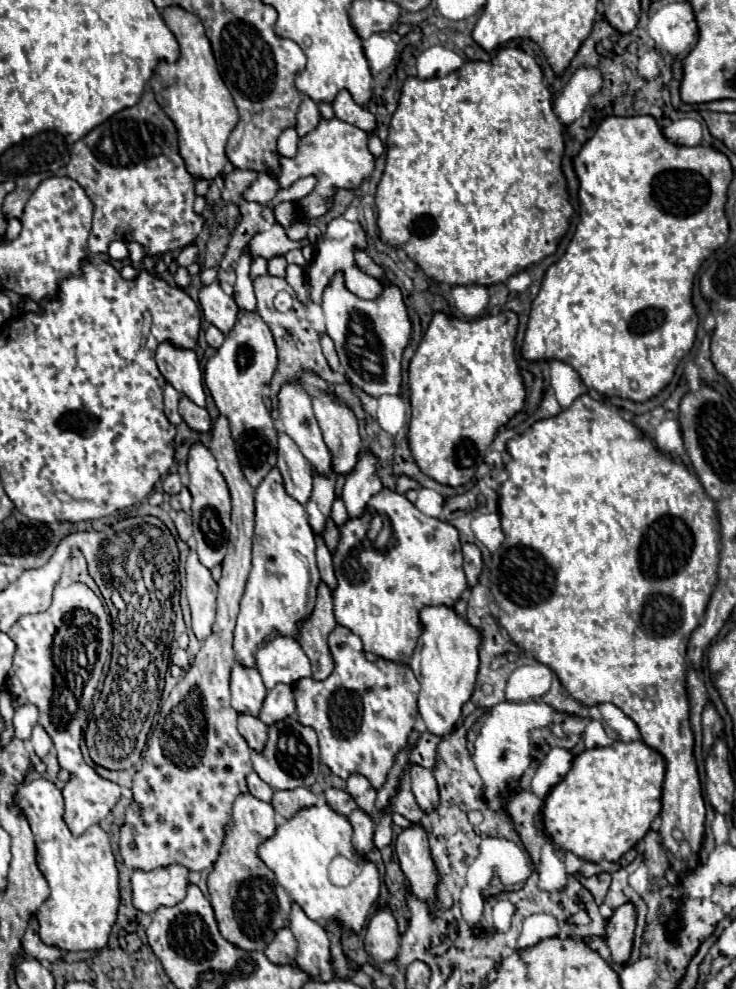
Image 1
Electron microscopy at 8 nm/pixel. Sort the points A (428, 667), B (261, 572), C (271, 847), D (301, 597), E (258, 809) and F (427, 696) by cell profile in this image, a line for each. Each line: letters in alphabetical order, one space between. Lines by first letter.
A F
B D
C
E

